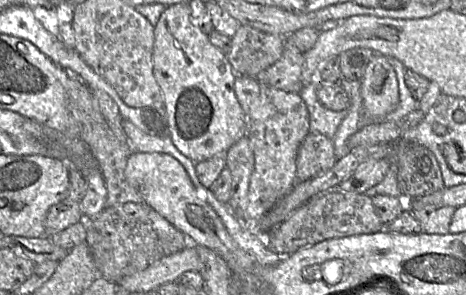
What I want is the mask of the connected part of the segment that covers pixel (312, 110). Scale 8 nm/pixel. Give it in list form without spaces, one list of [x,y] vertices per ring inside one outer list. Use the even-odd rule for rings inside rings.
[[[312,82],[300,91],[300,96],[304,100],[310,121],[311,132],[319,132],[333,139],[348,114],[348,109],[334,111],[325,107],[318,98],[320,82]]]

